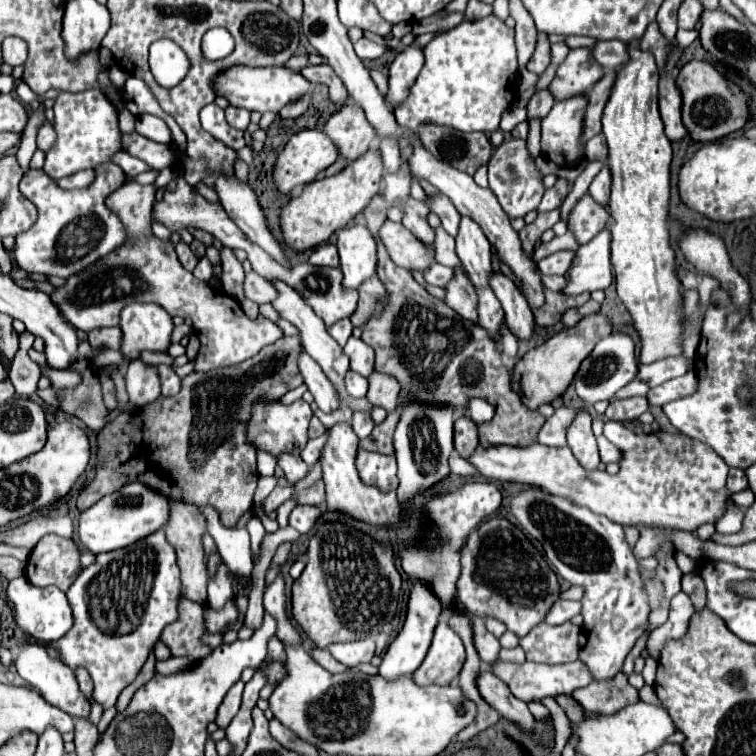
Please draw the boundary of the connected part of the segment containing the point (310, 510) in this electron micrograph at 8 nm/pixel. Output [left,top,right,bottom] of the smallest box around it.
[290,505,322,533]

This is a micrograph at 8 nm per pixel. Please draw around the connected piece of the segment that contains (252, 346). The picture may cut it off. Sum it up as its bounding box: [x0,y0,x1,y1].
[52,181,282,371]

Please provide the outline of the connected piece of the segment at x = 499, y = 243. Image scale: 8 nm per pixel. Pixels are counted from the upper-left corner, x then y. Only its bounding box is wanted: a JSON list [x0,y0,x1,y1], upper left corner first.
[408,141,544,307]

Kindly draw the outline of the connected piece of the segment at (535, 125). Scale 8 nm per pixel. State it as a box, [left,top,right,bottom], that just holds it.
[528,119,540,159]

